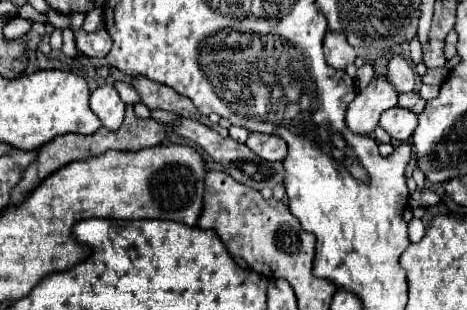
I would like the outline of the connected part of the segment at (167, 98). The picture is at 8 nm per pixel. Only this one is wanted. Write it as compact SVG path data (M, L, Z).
M140 75L132 77L132 85L138 91L140 101L148 109L164 109L164 111L170 111L170 113L176 113L176 115L182 115L182 117L188 117L188 119L196 119L196 121L216 129L222 137L228 137L228 129L222 129L220 125L212 125L208 121L208 117L202 117L196 111L194 103L188 97L176 93L172 87L166 87L162 83L156 83L156 81L152 81L148 77L140 77Z

